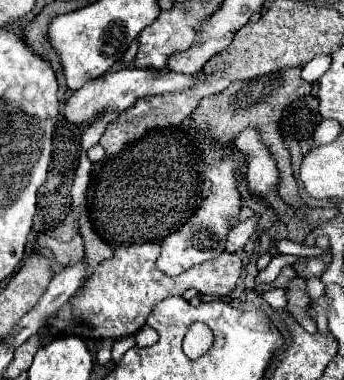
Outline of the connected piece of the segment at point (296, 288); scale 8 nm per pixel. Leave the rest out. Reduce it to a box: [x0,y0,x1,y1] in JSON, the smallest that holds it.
[285,276,317,334]

